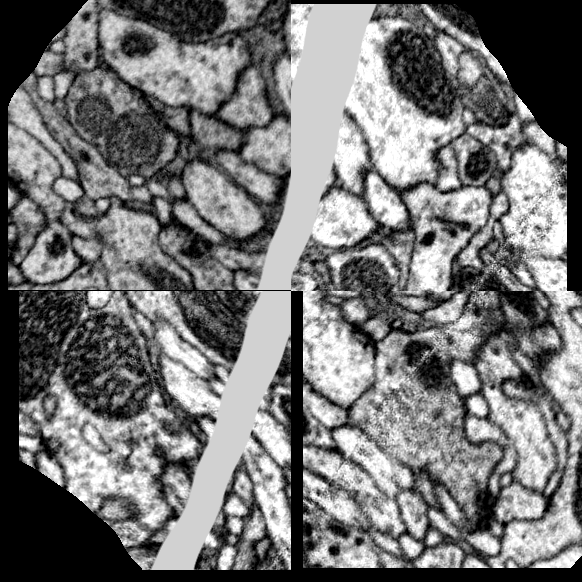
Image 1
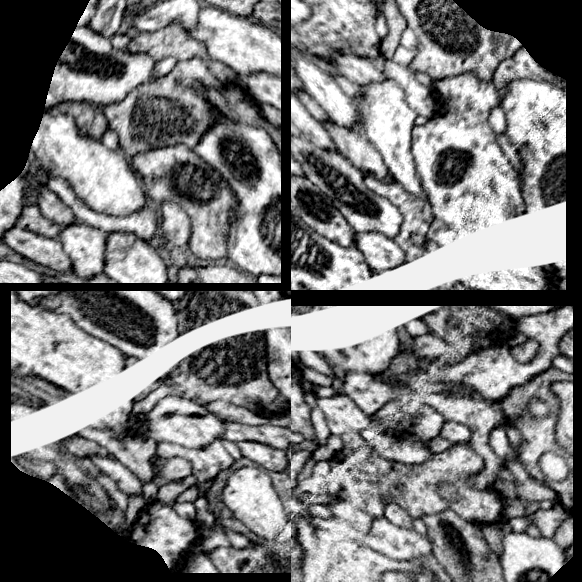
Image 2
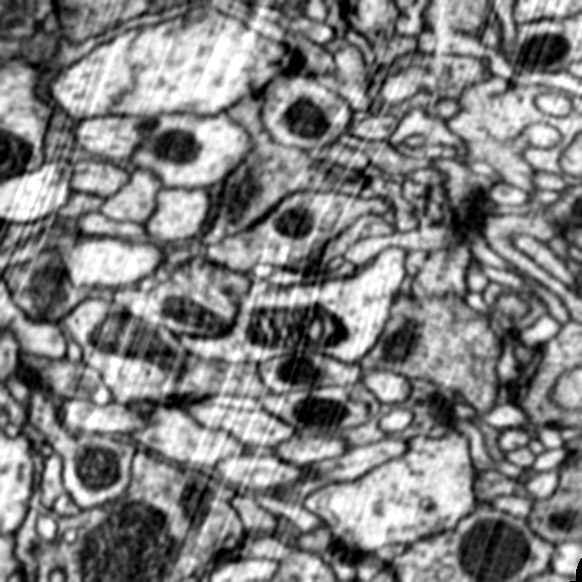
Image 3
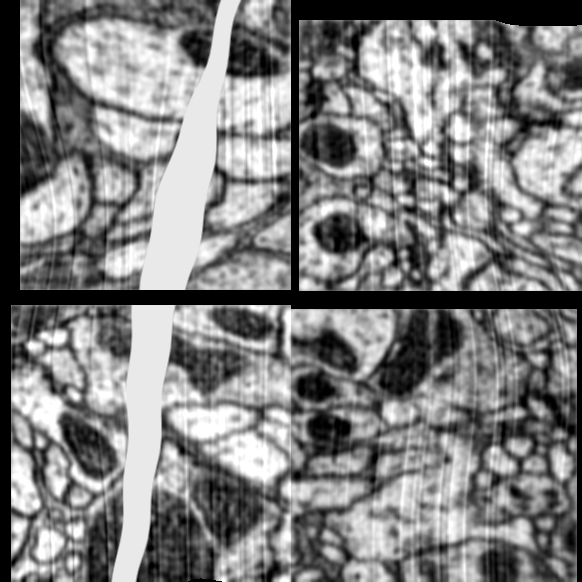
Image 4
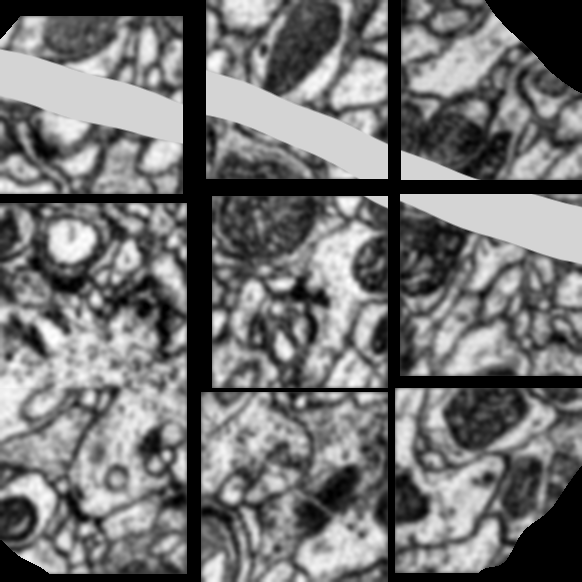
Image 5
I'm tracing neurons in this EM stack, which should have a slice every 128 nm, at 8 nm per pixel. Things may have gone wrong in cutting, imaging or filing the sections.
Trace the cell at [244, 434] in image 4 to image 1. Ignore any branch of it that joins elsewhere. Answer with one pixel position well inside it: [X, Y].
[188, 393]

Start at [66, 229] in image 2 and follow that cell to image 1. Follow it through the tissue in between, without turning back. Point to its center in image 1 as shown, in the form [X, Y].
[281, 148]

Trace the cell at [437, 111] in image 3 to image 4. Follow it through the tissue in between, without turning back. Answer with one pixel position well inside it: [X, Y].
[458, 129]

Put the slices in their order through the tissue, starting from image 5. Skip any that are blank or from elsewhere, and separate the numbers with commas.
5, 2, 3, 4, 1

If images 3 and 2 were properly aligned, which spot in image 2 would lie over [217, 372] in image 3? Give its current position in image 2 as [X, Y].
[270, 146]

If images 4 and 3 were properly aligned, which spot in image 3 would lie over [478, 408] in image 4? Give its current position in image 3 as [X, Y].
[471, 394]

